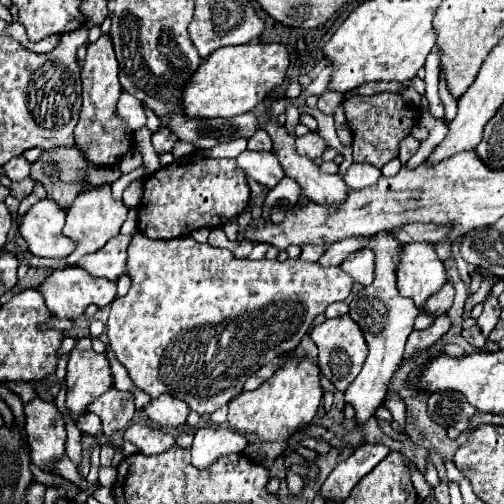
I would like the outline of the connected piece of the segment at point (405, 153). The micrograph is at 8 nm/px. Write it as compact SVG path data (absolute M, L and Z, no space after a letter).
M407 136L403 142L401 142L401 150L399 150L399 160L401 164L407 164L407 160L417 152L419 148L419 140L415 140L413 136Z

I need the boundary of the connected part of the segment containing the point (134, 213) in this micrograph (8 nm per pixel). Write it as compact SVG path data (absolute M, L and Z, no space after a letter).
M130 208L126 221L123 223L120 233L133 235L138 230L138 208Z

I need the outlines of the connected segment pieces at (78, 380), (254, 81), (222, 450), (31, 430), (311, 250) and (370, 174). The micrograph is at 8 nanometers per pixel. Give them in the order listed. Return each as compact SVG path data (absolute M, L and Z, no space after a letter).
M79 338L75 348L69 352L65 380L67 380L67 408L71 410L73 420L77 420L81 414L85 414L87 406L113 386L113 376L111 376L111 368L107 364L107 358L105 358L105 354L93 352L91 338Z
M245 44L227 46L211 52L207 60L187 82L181 96L181 108L187 118L231 118L251 112L285 78L289 56L281 44Z
M199 428L195 432L195 440L191 446L193 466L207 468L213 464L221 454L241 454L247 448L245 434L233 428Z
M35 396L31 402L25 402L25 432L27 432L27 442L31 446L31 460L35 466L39 466L43 472L49 472L49 466L53 460L61 458L65 454L65 422L61 412L53 402L45 402L43 398Z
M309 244L302 248L299 259L307 262L316 262L325 253L325 249L320 245Z
M353 162L347 172L343 174L343 180L349 188L365 188L365 186L371 186L379 180L381 176L381 170L375 168L373 164L359 164L359 162Z

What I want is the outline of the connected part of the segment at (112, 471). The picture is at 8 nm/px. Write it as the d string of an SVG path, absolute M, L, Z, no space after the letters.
M99 466L98 482L105 487L113 487L117 477L117 470L114 467Z

